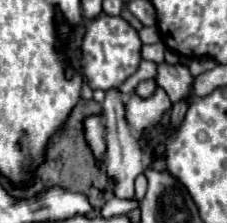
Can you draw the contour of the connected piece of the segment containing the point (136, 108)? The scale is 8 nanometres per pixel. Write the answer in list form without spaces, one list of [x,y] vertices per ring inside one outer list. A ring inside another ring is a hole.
[[[157,89],[157,93],[149,99],[141,99],[137,95],[131,95],[127,99],[125,107],[127,107],[127,121],[131,123],[131,127],[137,133],[143,133],[147,129],[157,127],[163,121],[167,109],[171,107],[171,101],[163,89]]]

